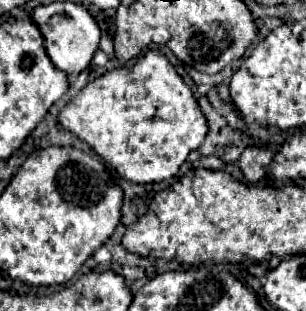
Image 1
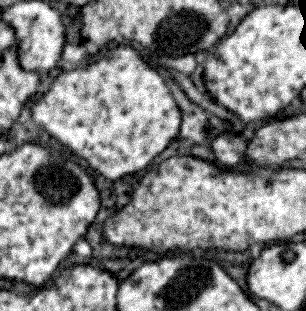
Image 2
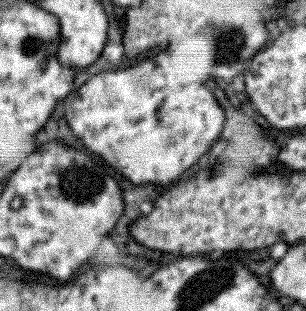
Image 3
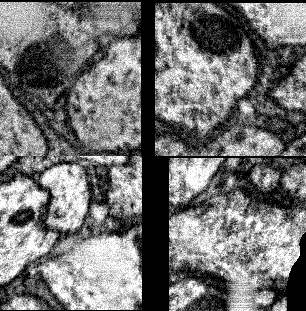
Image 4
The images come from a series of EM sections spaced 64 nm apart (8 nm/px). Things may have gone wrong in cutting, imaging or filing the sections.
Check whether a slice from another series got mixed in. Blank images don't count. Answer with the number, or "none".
none

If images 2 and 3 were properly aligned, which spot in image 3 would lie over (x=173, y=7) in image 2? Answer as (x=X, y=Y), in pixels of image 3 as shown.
(x=207, y=21)

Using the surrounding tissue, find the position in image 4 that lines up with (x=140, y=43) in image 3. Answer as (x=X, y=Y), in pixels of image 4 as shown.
(x=121, y=204)

